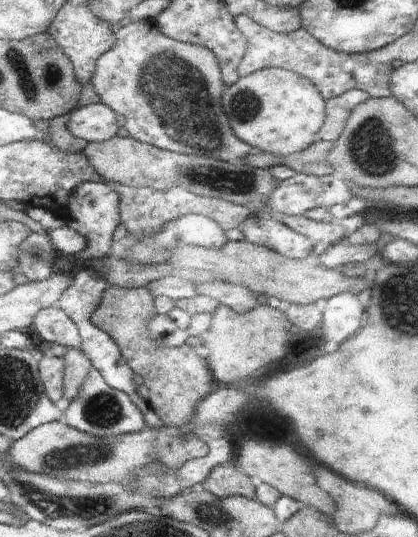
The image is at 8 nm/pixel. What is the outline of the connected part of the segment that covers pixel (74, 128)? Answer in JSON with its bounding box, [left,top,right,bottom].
[67,105,118,142]

